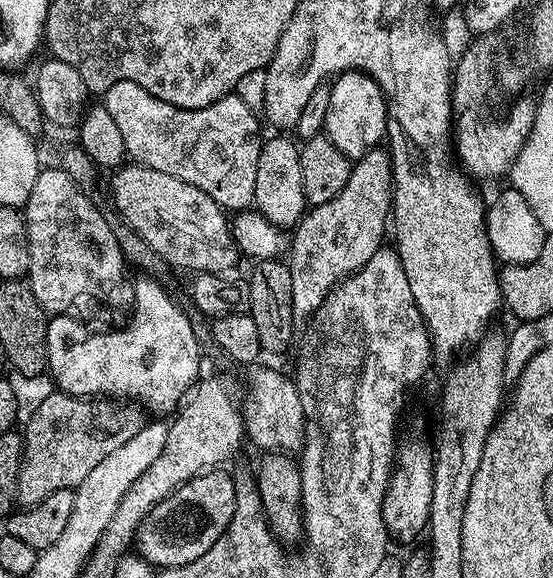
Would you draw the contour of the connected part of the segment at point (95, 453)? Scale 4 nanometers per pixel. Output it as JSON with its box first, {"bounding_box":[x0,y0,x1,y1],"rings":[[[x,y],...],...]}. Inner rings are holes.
{"bounding_box":[18,392,146,508],"rings":[[[54,392],[24,423],[25,451],[19,472],[18,503],[28,508],[47,500],[51,492],[73,490],[110,452],[127,444],[146,421],[146,411],[133,400]]]}

